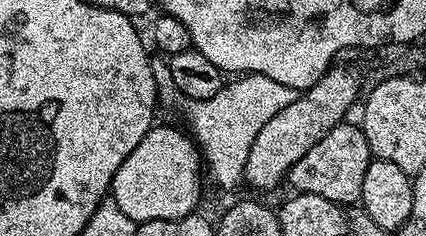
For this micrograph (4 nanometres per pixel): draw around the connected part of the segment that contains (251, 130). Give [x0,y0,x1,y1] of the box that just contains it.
[186,73,296,189]

